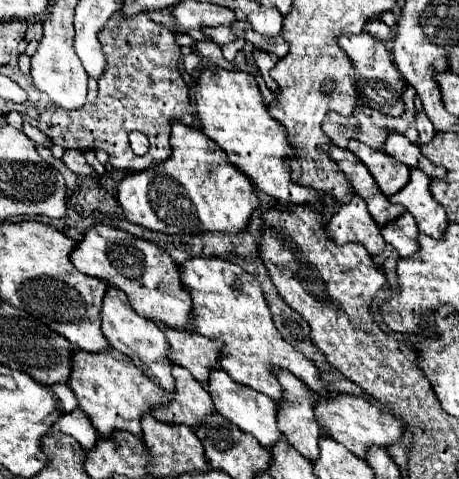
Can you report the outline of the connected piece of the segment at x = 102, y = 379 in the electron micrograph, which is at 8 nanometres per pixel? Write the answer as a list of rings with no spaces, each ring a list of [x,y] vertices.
[[[116,349],[104,353],[74,351],[72,377],[68,385],[80,403],[78,407],[90,417],[98,433],[108,439],[112,439],[116,431],[130,431],[132,435],[142,437],[142,417],[170,401],[170,395],[164,393],[164,389],[154,385],[132,361],[128,361],[128,357]]]

